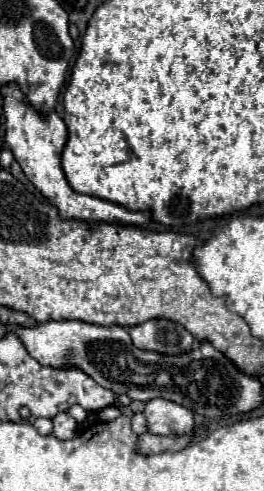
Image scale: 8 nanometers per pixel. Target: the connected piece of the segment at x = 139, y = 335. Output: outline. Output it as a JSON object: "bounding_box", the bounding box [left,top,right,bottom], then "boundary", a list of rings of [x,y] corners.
{"bounding_box":[127,320,195,354],"boundary":[[[147,320],[137,326],[127,328],[135,346],[141,350],[155,350],[161,354],[183,354],[183,350],[191,350],[195,346],[195,338],[173,320]]]}

